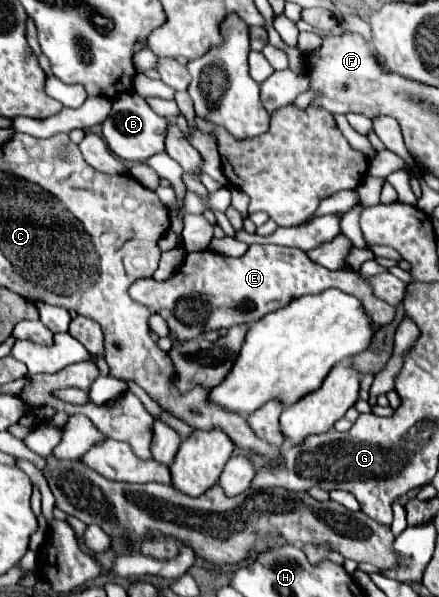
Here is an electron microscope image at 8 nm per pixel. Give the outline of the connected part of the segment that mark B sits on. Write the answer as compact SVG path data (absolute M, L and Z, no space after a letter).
M122 93L112 99L112 111L108 119L102 123L102 135L108 141L108 149L112 155L124 159L124 161L140 161L146 163L152 155L164 153L164 139L168 133L170 119L156 115L148 103L136 95L136 93Z

